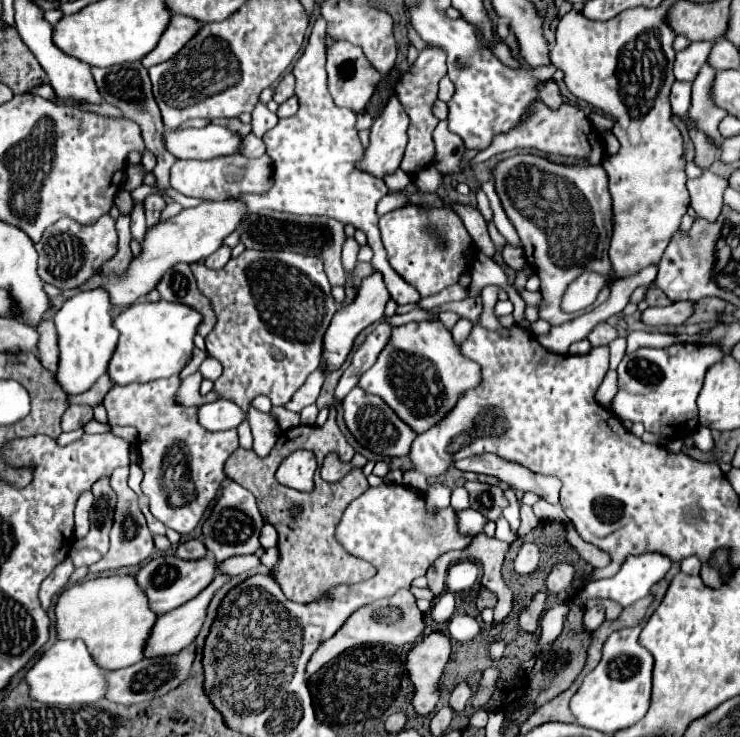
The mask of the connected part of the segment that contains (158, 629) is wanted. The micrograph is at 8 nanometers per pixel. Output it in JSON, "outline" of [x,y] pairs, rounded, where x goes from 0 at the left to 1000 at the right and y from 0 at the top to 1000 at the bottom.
{"outline":[[[293,780],[285,794],[280,799],[274,799],[264,813],[258,813],[255,818],[245,821],[242,826],[234,826],[231,832],[223,832],[218,837],[212,837],[201,864],[199,864],[199,872],[196,872],[196,891],[223,891],[223,889],[236,889],[242,883],[247,883],[253,875],[261,872],[261,867],[266,864],[266,859],[272,856],[272,848],[277,843],[277,832],[280,832],[280,821],[282,821],[282,813],[288,810],[288,805],[301,794],[307,791],[307,780]]]}

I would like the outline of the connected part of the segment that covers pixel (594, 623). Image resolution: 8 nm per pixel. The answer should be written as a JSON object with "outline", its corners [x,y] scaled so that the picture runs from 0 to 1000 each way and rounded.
{"outline":[[[815,824],[793,826],[791,834],[788,834],[788,853],[791,853],[793,859],[801,859],[815,843],[818,843],[818,826],[815,826]]]}

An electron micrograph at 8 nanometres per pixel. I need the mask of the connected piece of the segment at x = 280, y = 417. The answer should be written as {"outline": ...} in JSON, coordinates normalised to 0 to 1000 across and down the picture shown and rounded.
{"outline":[[[369,552],[366,560],[374,569],[380,582],[393,582],[393,579],[404,577],[404,560],[396,560],[396,558],[388,558],[388,555],[380,555],[380,552]]]}

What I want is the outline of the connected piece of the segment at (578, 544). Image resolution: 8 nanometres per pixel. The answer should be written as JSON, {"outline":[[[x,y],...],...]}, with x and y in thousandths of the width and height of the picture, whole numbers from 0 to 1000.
{"outline":[[[774,726],[774,742],[785,753],[785,758],[791,758],[793,764],[799,764],[801,769],[818,769],[818,767],[823,767],[820,750],[815,750],[812,745],[807,745],[799,737],[788,737],[788,731],[780,729],[780,726]]]}

